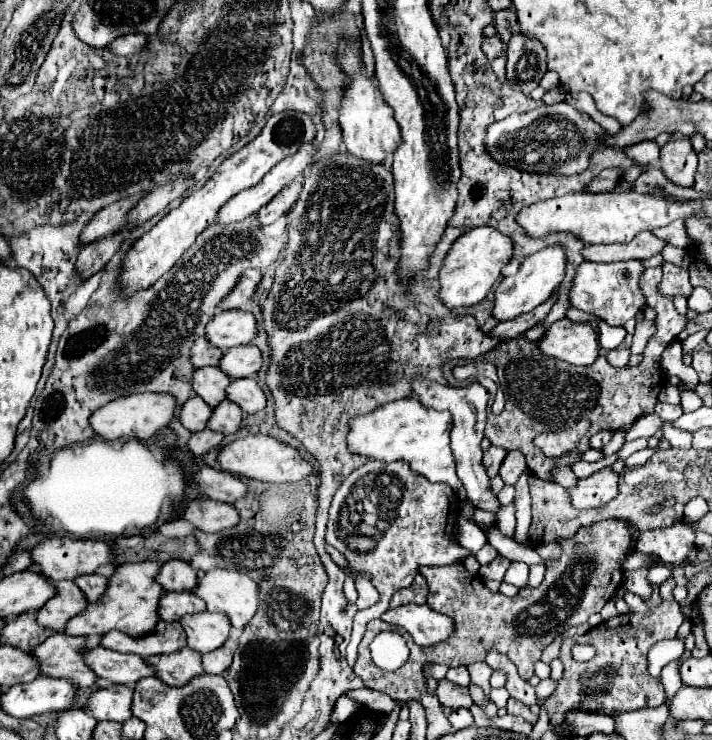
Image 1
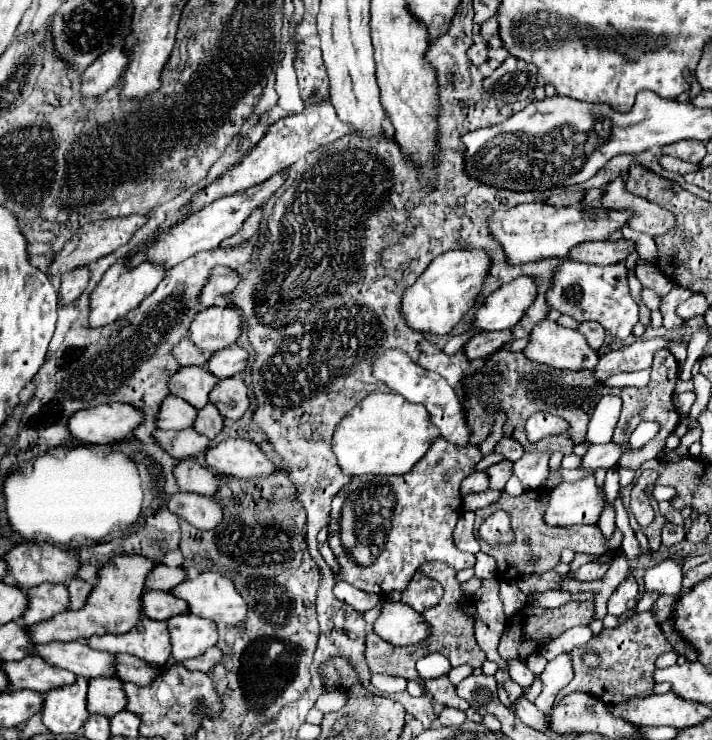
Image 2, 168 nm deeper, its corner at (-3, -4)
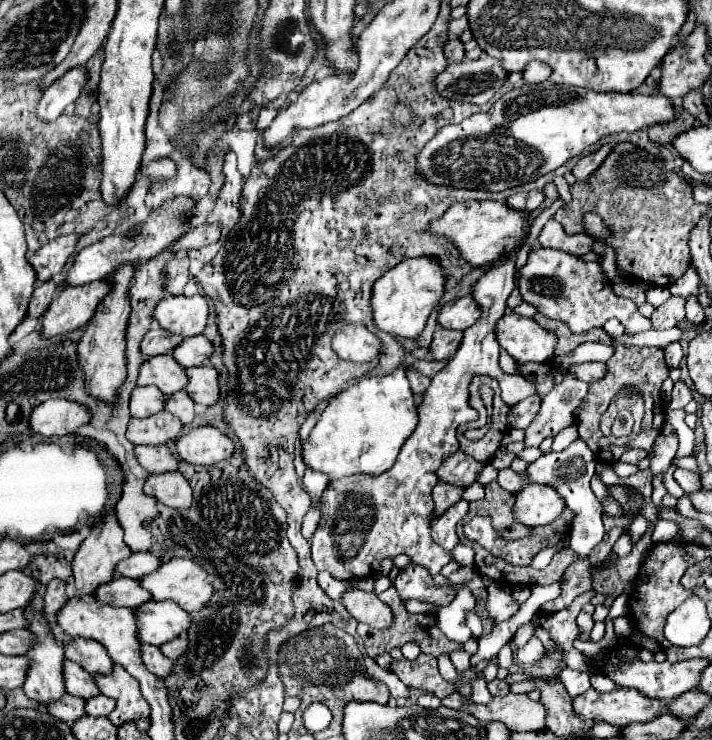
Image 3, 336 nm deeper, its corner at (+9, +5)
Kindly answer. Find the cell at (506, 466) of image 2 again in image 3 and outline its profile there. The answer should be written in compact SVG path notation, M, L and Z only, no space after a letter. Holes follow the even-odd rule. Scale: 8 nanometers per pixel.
M454 452L452 456L448 456L448 460L444 460L444 464L440 466L440 472L436 472L438 480L448 482L448 484L458 484L458 486L470 486L478 472L482 470L482 462L476 462L472 456L464 454L464 452Z

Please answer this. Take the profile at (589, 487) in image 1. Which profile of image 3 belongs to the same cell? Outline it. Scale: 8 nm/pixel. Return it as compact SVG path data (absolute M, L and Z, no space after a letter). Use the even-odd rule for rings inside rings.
M530 484L520 494L516 494L512 514L516 516L518 524L536 528L556 520L564 506L564 500L550 486Z

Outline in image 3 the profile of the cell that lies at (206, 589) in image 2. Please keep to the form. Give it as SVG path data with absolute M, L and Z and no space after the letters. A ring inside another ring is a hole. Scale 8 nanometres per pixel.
M170 558L168 562L160 564L156 572L140 578L140 586L152 594L152 600L172 600L186 612L198 612L212 598L214 592L208 574L188 558Z

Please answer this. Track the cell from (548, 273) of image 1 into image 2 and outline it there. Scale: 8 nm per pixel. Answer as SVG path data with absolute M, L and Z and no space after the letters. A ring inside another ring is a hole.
M518 277L512 283L504 283L498 287L484 305L476 311L474 327L484 331L500 331L512 329L532 307L538 297L538 285L532 277Z

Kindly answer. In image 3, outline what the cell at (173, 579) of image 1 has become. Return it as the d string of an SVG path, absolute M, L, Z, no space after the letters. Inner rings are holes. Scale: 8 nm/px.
M132 552L128 560L116 564L116 574L140 580L142 576L154 572L160 566L160 560L150 552Z

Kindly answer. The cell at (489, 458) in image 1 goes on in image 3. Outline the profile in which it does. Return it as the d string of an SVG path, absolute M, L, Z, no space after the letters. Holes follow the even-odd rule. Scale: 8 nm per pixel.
M438 482L432 488L432 498L434 498L434 504L436 504L436 516L434 518L438 518L450 506L454 506L462 498L462 492L464 492L464 488L460 488L460 486L452 486L448 482Z

